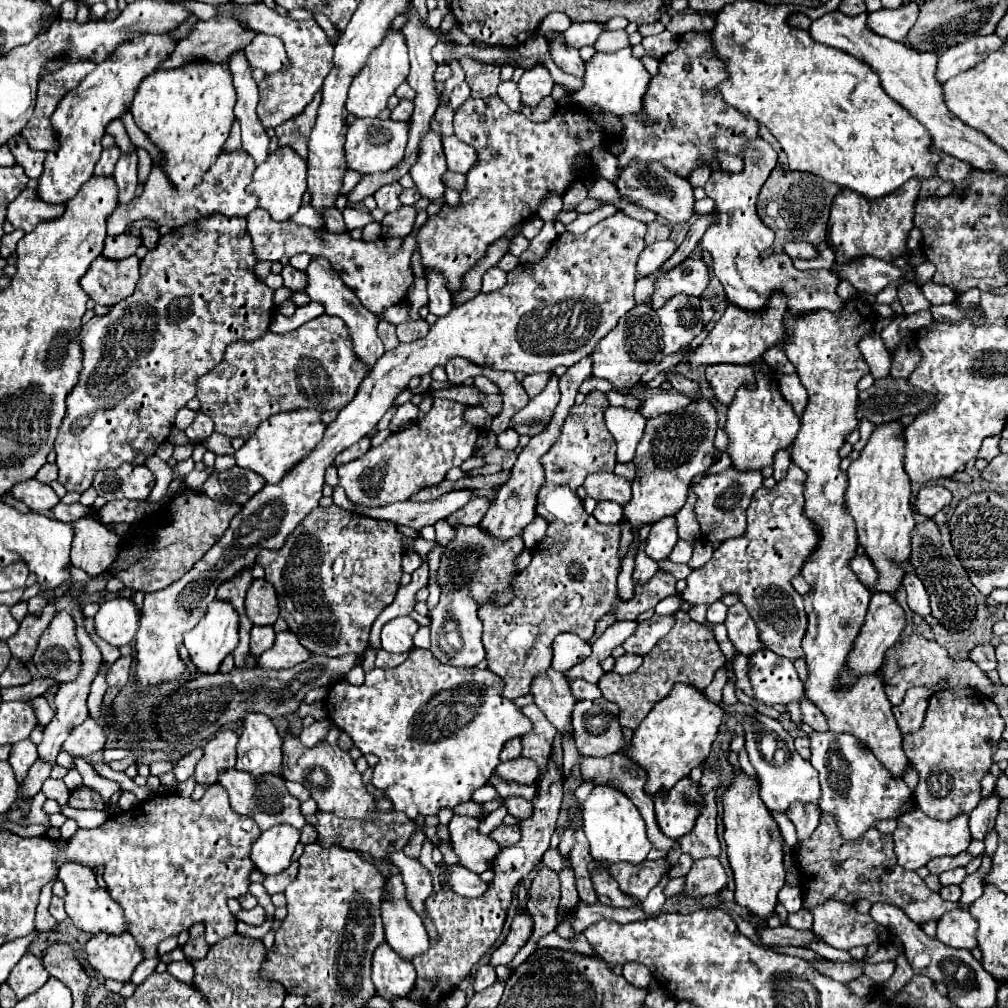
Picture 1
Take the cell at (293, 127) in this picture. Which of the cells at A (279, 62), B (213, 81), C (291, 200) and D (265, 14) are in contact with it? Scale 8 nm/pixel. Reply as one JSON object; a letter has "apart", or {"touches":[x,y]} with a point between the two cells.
{"A":"apart","B":"apart","C":{"touches":[294,151]},"D":{"touches":[300,112]}}

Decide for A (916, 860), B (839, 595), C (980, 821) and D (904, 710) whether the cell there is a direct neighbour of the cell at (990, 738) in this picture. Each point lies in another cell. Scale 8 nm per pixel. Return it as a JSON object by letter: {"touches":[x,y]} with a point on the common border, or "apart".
{"A":{"touches":[936,818]},"B":{"touches":[903,749]},"C":{"touches":[976,806]},"D":{"touches":[924,718]}}

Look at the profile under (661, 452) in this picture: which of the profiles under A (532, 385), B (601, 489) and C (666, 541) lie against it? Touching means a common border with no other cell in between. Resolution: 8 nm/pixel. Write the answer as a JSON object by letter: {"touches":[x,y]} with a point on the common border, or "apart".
{"A":"apart","B":{"touches":[630,496]},"C":{"touches":[662,518]}}

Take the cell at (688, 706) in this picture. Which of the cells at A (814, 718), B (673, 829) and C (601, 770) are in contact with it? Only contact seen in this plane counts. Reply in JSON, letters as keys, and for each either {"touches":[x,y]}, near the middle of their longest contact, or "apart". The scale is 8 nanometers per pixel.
{"A":"apart","B":{"touches":[672,786]},"C":{"touches":[644,769]}}

